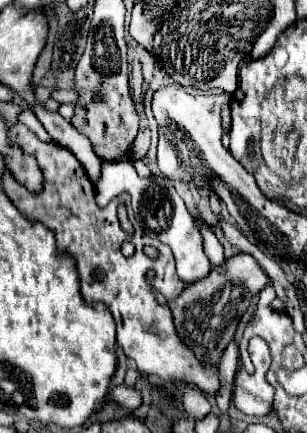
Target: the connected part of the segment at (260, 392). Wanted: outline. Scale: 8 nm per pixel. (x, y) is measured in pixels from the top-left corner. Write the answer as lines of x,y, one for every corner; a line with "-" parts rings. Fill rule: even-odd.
243,367
235,373
233,385
231,385
231,395
233,403
239,411
245,415
255,415
255,417
265,417
273,413
273,395
275,389
265,381
263,373
249,375

